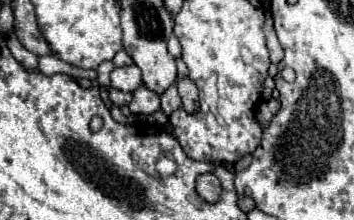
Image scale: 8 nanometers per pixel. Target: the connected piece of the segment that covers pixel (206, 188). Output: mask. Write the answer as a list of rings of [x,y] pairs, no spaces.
[[[204,173],[202,177],[198,177],[196,181],[196,189],[198,189],[198,195],[204,199],[204,201],[218,201],[220,193],[222,193],[222,187],[220,187],[220,181],[214,173]]]

